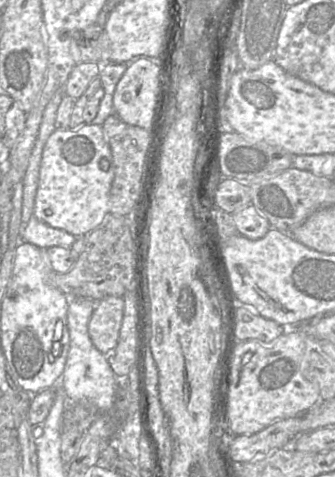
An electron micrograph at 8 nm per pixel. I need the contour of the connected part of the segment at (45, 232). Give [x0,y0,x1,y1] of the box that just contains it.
[21,216,77,248]

